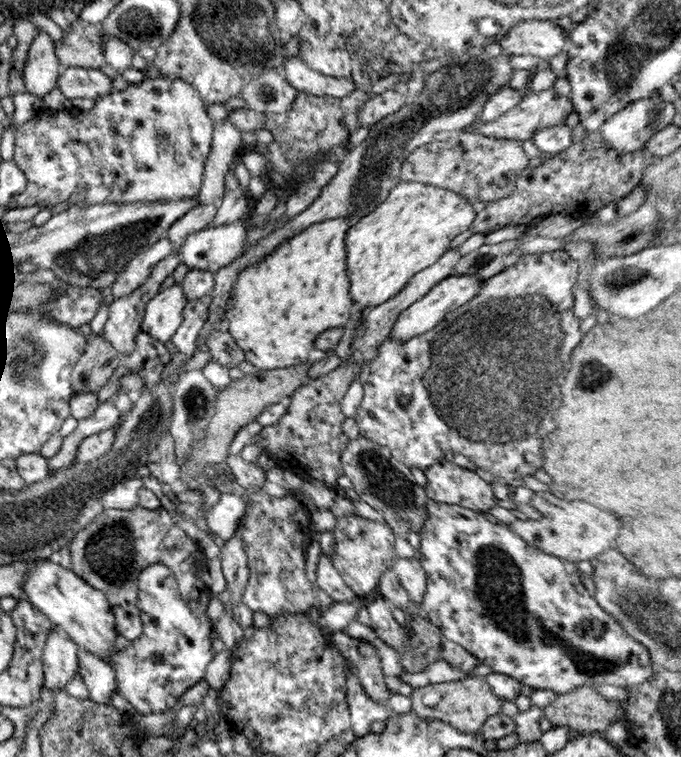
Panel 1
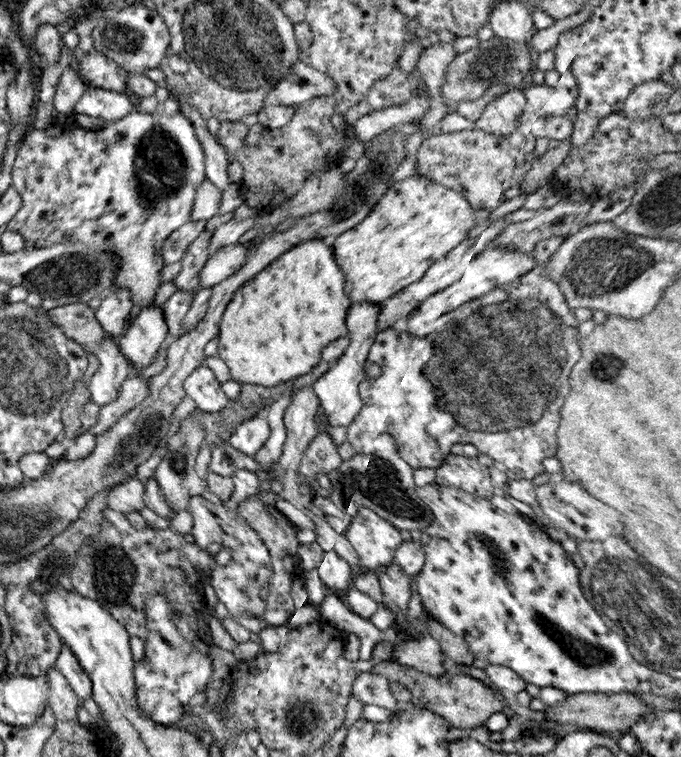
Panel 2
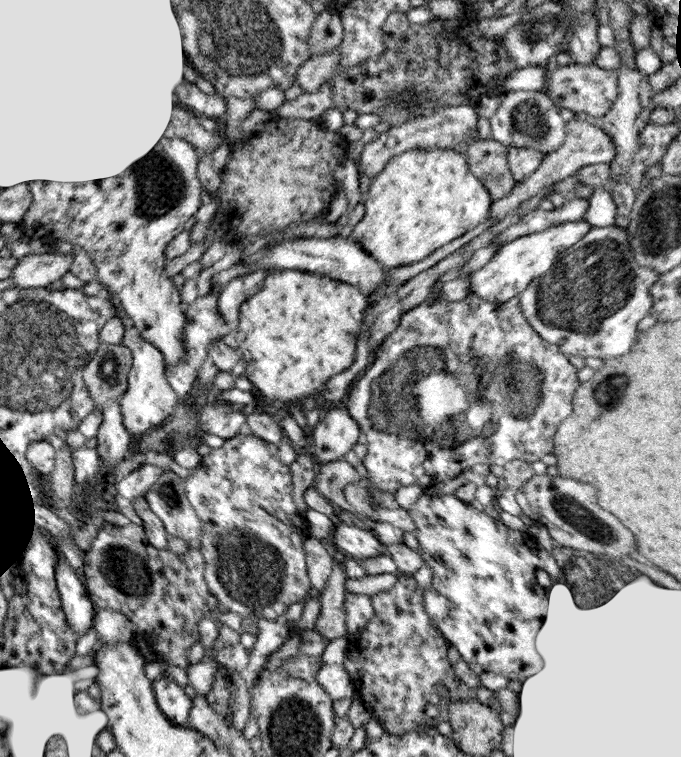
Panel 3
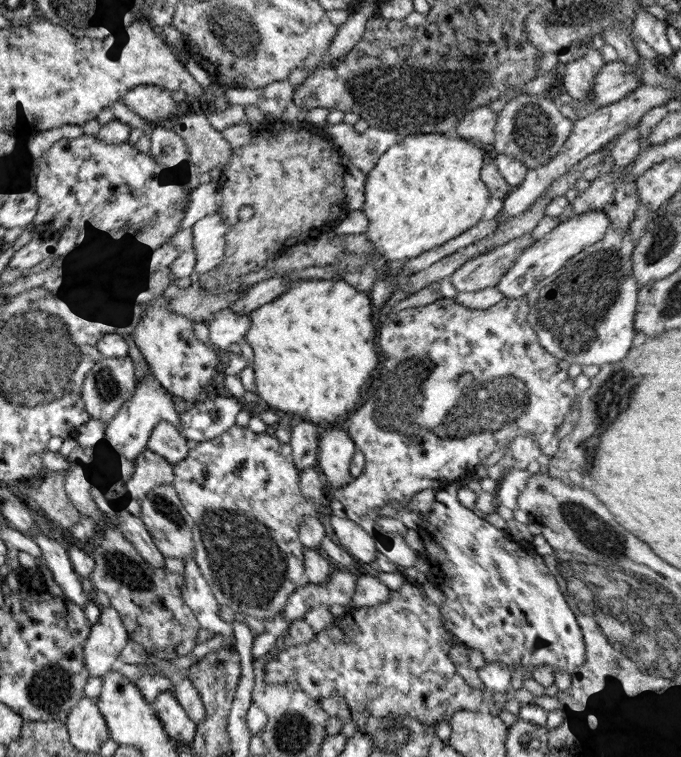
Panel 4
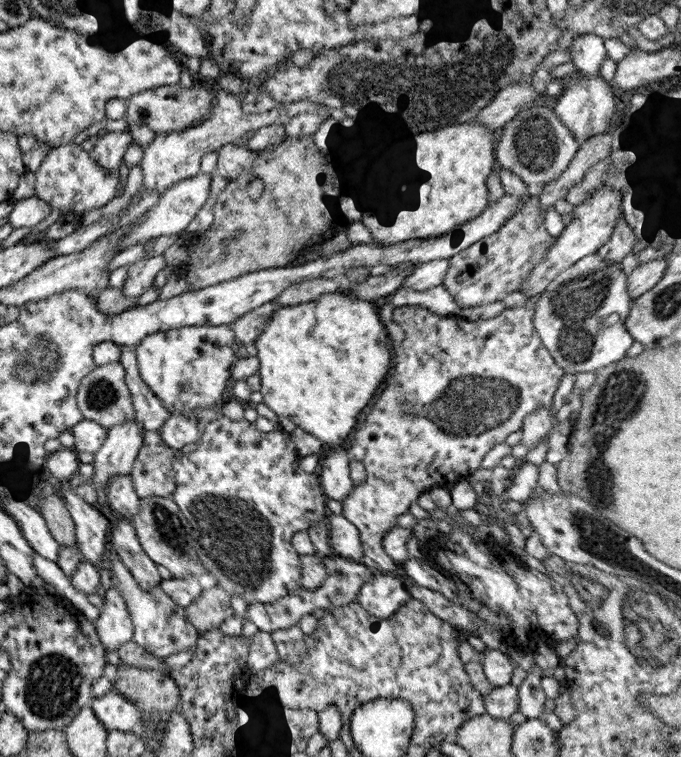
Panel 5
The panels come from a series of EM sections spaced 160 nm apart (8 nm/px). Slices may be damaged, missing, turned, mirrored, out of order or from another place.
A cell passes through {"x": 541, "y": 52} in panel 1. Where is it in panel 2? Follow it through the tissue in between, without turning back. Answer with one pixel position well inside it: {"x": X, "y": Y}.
{"x": 510, "y": 21}

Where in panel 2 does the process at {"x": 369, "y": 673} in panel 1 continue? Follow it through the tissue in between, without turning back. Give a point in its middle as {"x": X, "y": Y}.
{"x": 370, "y": 689}

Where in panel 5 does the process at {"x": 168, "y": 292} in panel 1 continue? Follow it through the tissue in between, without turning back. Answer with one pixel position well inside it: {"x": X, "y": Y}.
{"x": 116, "y": 457}

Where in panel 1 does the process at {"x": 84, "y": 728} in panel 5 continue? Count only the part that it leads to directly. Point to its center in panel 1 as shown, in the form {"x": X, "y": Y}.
{"x": 60, "y": 654}

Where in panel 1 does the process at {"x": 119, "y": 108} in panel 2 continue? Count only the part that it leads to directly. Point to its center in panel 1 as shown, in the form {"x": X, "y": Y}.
{"x": 75, "y": 83}

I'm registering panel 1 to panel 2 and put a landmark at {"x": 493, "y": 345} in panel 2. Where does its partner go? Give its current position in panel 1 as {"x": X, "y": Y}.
{"x": 488, "y": 354}

